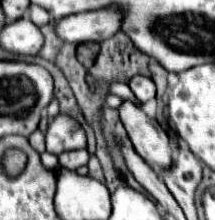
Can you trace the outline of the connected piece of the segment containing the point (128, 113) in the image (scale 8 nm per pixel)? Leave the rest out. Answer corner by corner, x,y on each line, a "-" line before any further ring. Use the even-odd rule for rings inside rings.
123,100
119,106
121,122
133,142
133,148
145,162
155,166
171,166
175,150
169,146
167,132
159,126
157,120
151,120
135,102

